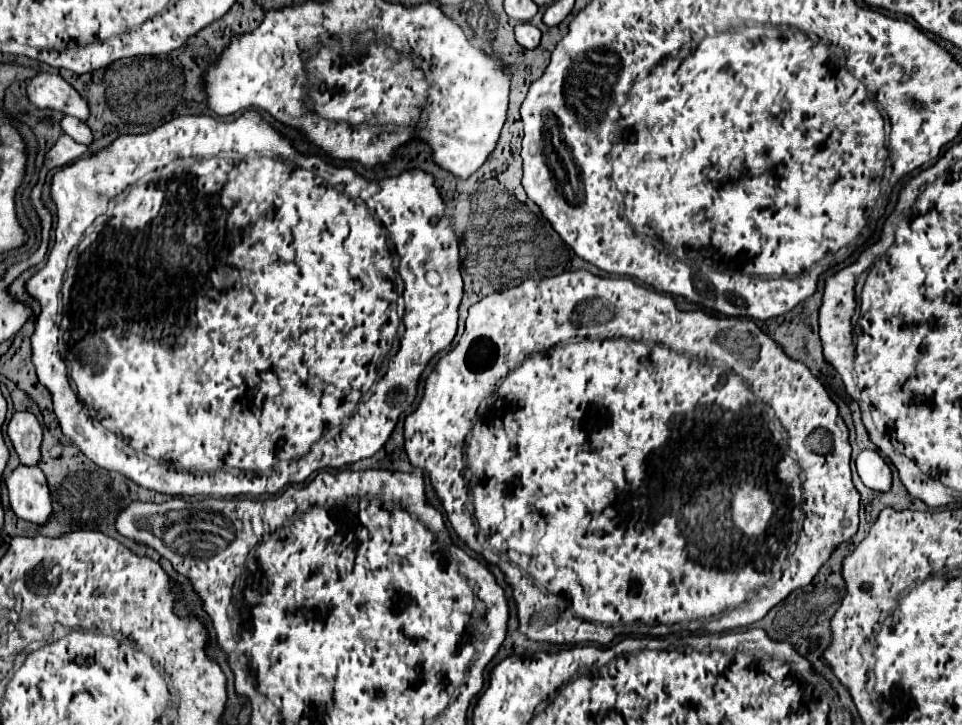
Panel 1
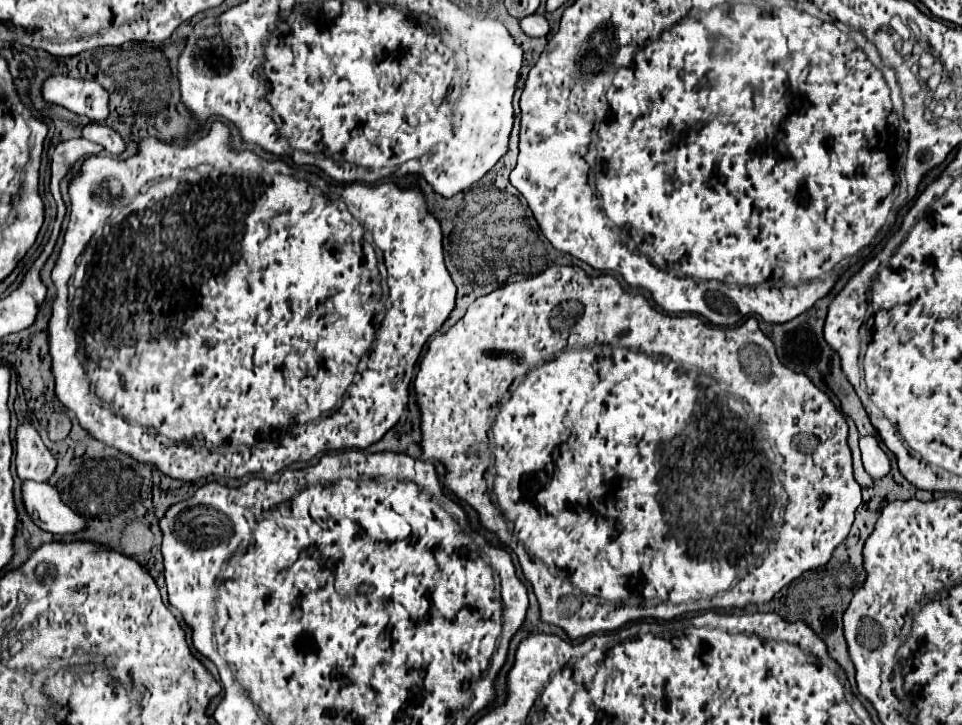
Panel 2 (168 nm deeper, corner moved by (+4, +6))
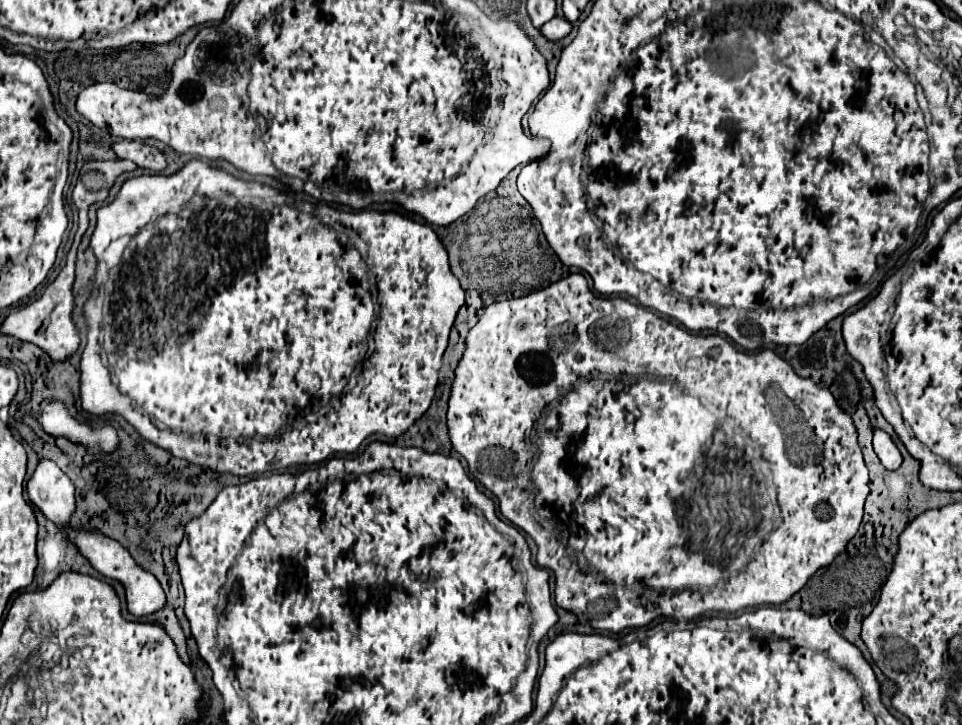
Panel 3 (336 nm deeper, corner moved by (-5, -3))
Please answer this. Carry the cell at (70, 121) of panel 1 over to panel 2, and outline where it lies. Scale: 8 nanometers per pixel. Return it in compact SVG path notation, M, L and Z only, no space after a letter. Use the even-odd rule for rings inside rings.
M91 123L91 125L87 125L87 127L83 129L83 137L89 139L89 141L93 141L93 143L103 145L105 151L109 151L109 153L115 155L115 157L119 157L119 155L125 151L125 141L123 141L123 137L121 137L117 131L113 131L111 127L107 127L107 125Z

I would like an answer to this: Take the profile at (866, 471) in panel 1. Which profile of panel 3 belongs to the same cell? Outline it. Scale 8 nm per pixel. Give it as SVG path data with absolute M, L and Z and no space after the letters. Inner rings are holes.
M874 430L874 452L886 470L898 470L900 468L902 456L900 456L896 444L890 440L890 436L882 430Z

